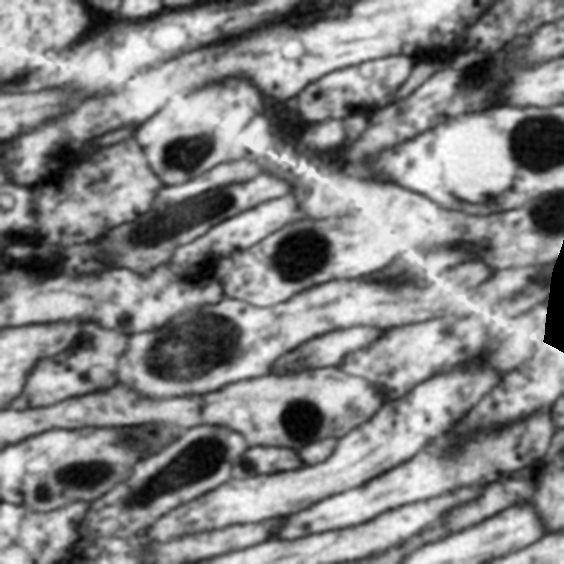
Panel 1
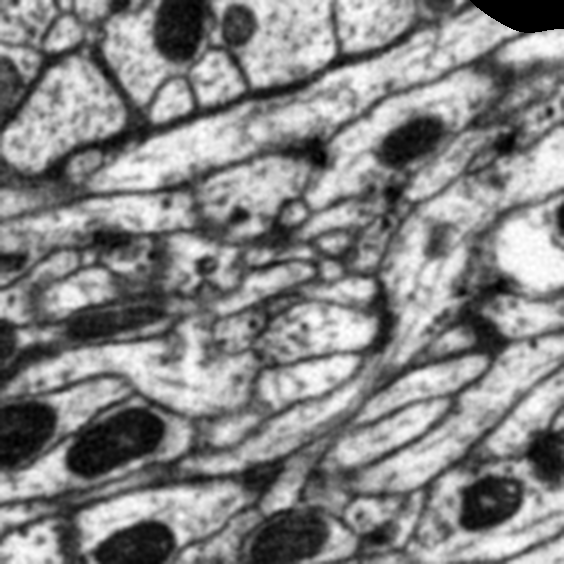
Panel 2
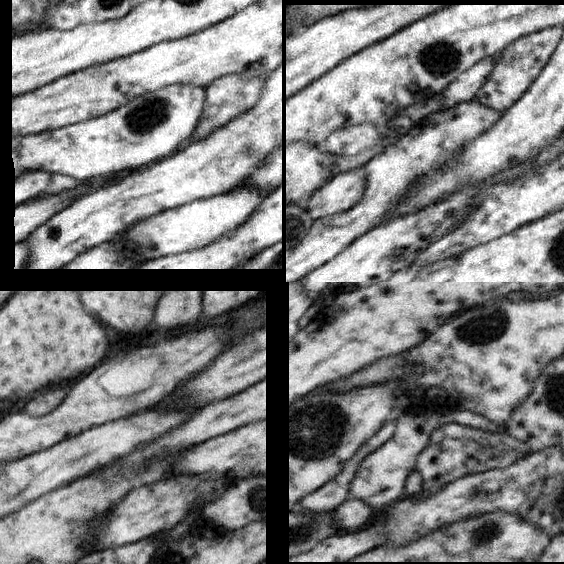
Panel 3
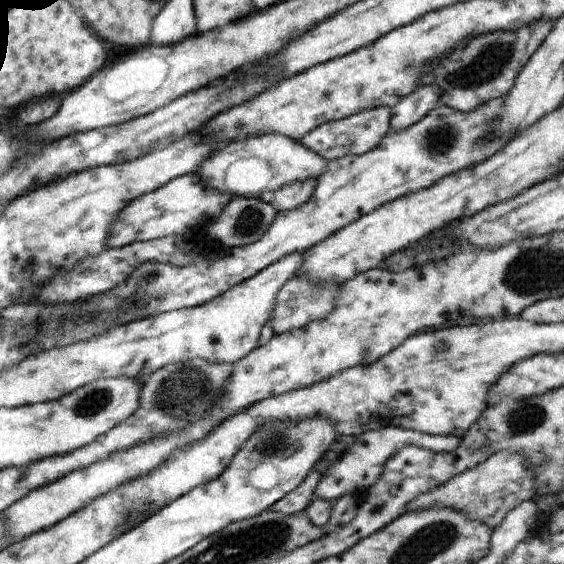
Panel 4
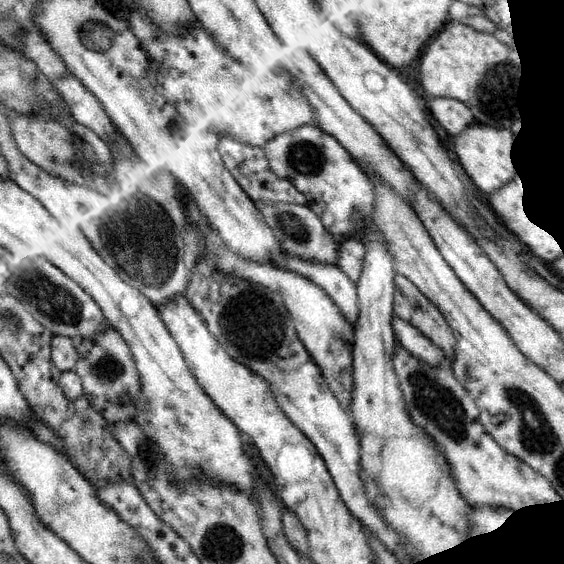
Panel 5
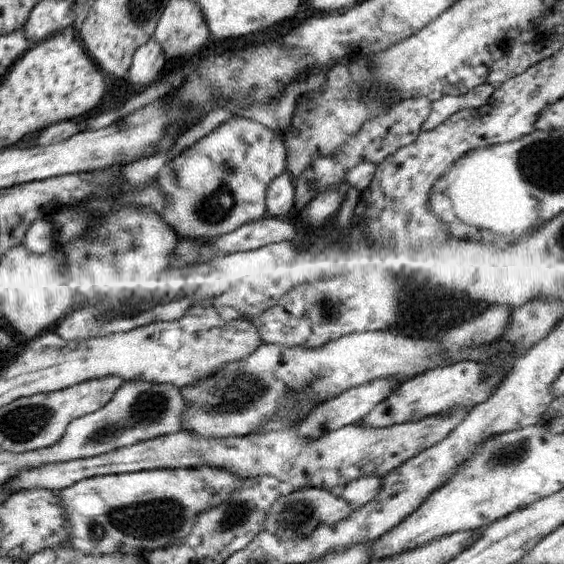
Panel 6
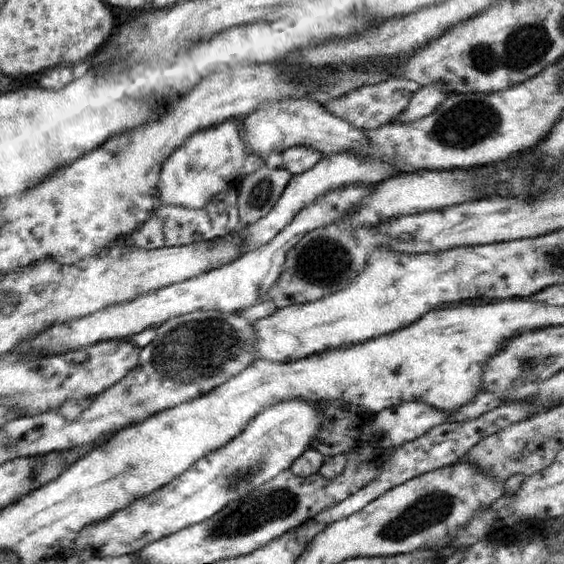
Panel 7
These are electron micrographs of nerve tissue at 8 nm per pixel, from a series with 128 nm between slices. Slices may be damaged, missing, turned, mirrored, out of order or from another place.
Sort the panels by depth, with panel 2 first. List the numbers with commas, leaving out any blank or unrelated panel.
2, 6, 1, 5, 7, 4, 3

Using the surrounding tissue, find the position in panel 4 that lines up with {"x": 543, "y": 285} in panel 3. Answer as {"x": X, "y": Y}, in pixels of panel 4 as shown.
{"x": 492, "y": 311}

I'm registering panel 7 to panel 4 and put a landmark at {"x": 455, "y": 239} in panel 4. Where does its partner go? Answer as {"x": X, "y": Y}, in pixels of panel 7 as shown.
{"x": 482, "y": 219}

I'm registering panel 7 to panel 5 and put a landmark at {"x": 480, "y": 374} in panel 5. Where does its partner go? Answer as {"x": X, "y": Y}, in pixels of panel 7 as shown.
{"x": 458, "y": 73}

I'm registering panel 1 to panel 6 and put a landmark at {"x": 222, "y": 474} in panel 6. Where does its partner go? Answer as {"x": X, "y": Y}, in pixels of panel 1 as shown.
{"x": 176, "y": 427}

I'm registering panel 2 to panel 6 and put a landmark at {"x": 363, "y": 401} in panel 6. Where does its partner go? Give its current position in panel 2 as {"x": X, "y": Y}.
{"x": 356, "y": 421}

